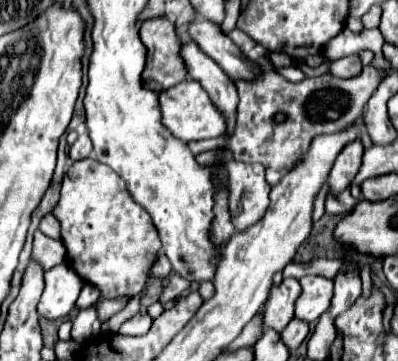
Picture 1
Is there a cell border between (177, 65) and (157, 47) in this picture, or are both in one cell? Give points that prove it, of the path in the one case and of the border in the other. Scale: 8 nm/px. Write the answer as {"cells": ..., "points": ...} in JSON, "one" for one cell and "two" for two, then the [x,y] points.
{"cells":"one","points":[[169,52]]}

